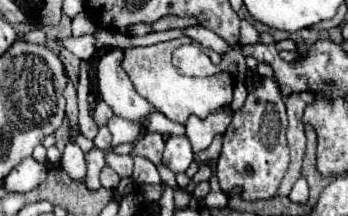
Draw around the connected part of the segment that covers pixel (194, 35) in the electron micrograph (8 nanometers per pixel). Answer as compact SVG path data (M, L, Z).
M203 25L187 27L187 29L185 29L185 35L187 35L187 37L191 37L191 39L195 39L197 43L201 43L201 45L203 45L203 47L207 47L207 49L213 49L213 51L215 51L215 53L219 53L219 55L223 55L223 53L231 51L231 45L229 45L227 41L223 41L219 35L215 35L213 31L205 29Z

